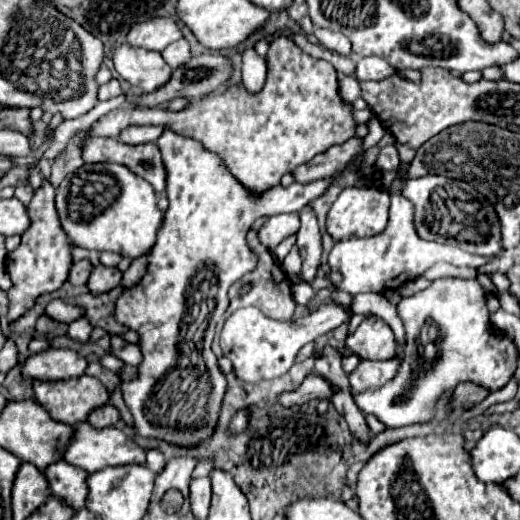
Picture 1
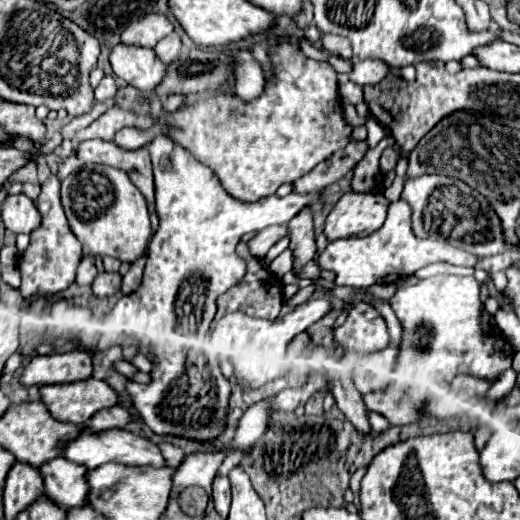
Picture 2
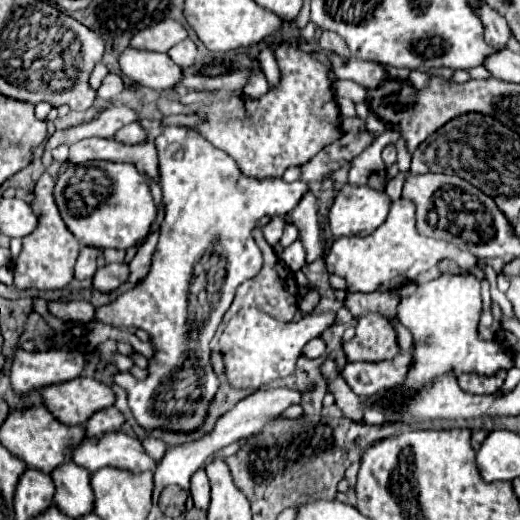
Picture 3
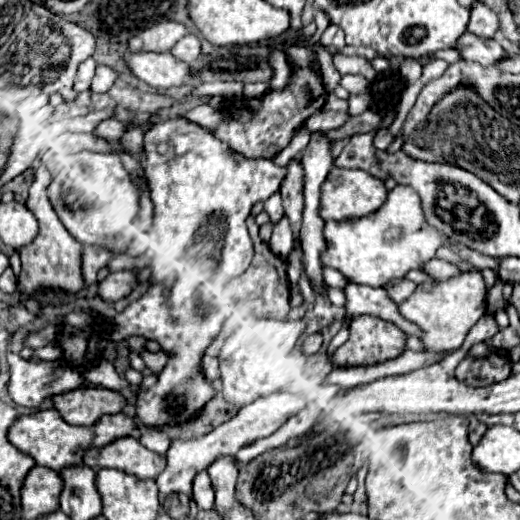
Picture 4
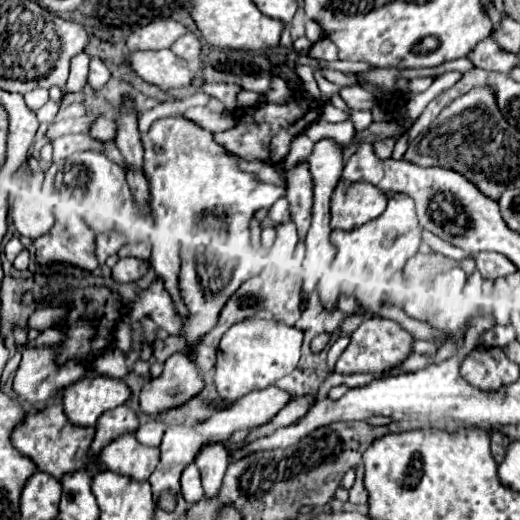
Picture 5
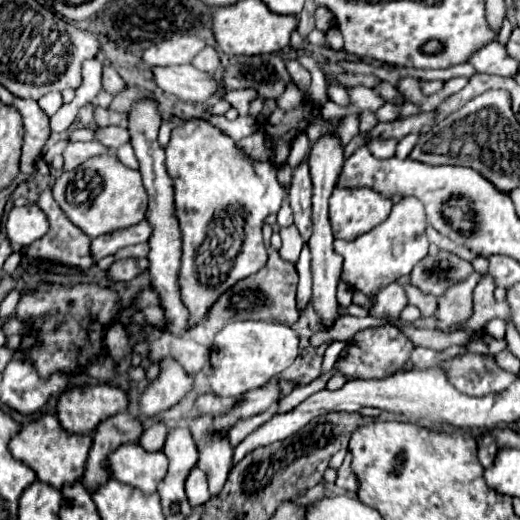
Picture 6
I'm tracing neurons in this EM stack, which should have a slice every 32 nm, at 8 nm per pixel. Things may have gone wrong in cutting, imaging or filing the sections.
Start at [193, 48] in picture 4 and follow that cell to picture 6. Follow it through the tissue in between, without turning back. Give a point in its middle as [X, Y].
[206, 61]

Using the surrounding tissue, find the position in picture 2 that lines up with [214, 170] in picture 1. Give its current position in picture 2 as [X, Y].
[202, 188]

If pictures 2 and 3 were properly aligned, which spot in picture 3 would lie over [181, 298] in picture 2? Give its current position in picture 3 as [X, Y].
[194, 286]

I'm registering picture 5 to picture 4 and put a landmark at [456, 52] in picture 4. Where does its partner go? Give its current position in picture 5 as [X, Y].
[476, 62]

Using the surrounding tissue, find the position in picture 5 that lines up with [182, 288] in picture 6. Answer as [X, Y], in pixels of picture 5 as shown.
[188, 290]

